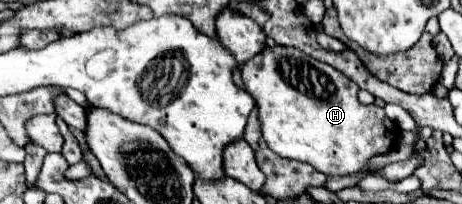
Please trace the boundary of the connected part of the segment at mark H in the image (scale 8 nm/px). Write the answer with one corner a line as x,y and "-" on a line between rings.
279,44
265,46
257,56
253,56
241,66
241,78
245,90
257,102
263,140
275,154
283,158
307,162
313,168
325,172
327,176
345,176
363,170
371,156
389,152
393,148
391,142
397,134
397,126
385,116
383,108
375,104
361,104
357,100
359,88
353,80
349,80
329,64
309,58
305,52
297,48

